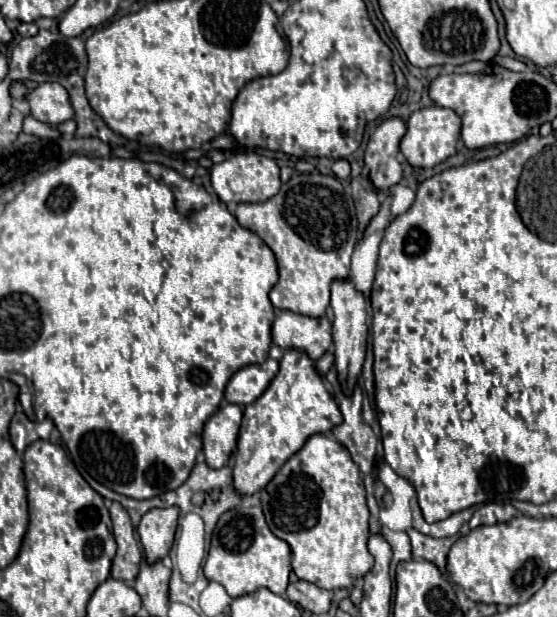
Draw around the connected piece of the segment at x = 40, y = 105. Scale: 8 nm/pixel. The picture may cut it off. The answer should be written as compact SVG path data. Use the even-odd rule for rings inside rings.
M44 82L26 94L30 114L46 124L60 124L74 118L74 110L64 86L56 82Z

